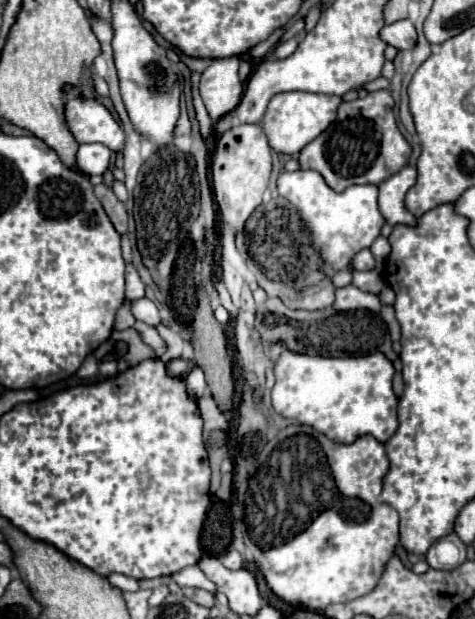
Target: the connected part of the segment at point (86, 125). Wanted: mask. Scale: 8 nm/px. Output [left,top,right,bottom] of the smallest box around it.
[64,95,124,151]

